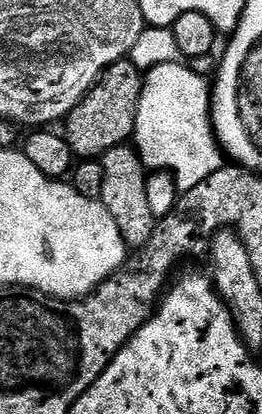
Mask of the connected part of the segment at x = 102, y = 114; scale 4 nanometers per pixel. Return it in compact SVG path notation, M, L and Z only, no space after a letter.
M129 60L114 62L107 67L91 91L74 106L65 119L65 137L76 159L99 160L105 152L109 152L109 148L117 148L132 141L144 75L144 71L138 70Z

